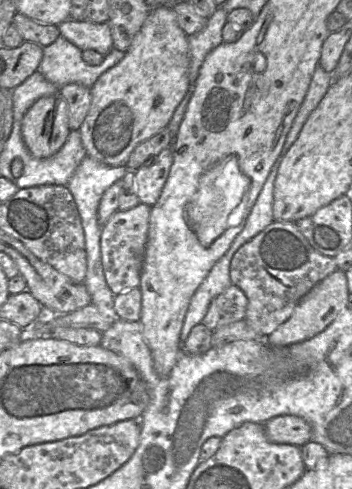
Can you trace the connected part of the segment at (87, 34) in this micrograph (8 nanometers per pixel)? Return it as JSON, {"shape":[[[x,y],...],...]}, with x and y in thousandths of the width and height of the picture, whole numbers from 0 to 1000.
{"shape":[[[193,39],[165,57],[170,72],[227,102],[267,102],[298,115],[324,98],[307,47]]]}

